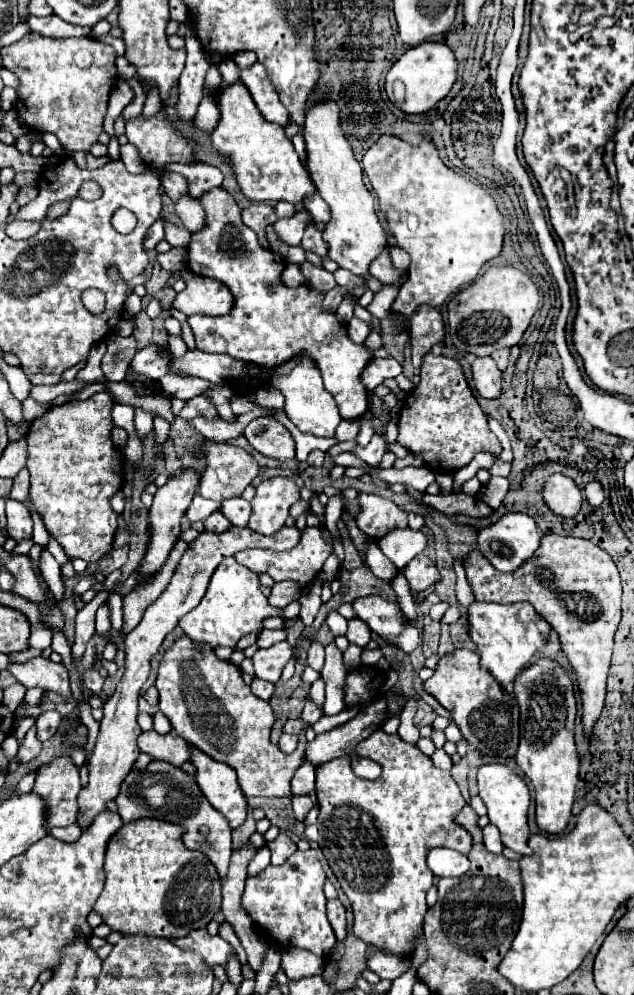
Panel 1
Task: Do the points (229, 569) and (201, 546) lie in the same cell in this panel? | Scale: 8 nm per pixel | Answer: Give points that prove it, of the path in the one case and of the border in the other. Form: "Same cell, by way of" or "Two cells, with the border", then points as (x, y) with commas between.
Two cells, with the border (192, 609), (199, 605), (202, 597), (206, 594), (210, 579), (214, 571), (220, 566), (220, 563), (225, 558), (234, 556)

